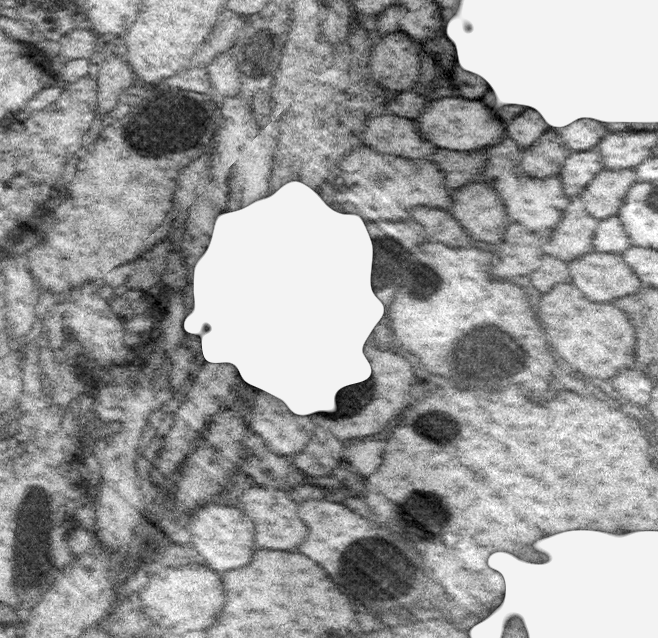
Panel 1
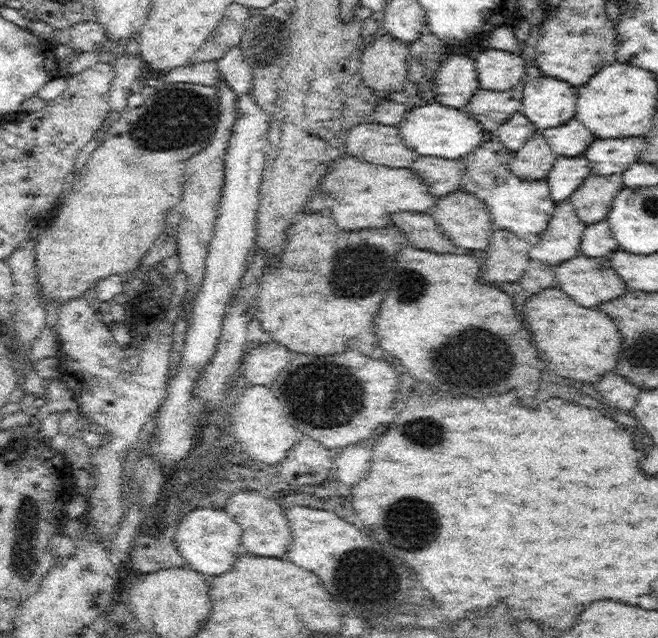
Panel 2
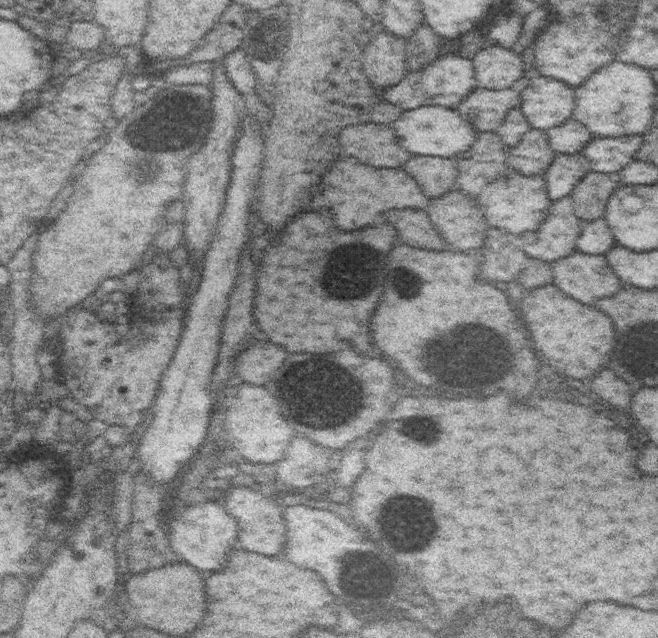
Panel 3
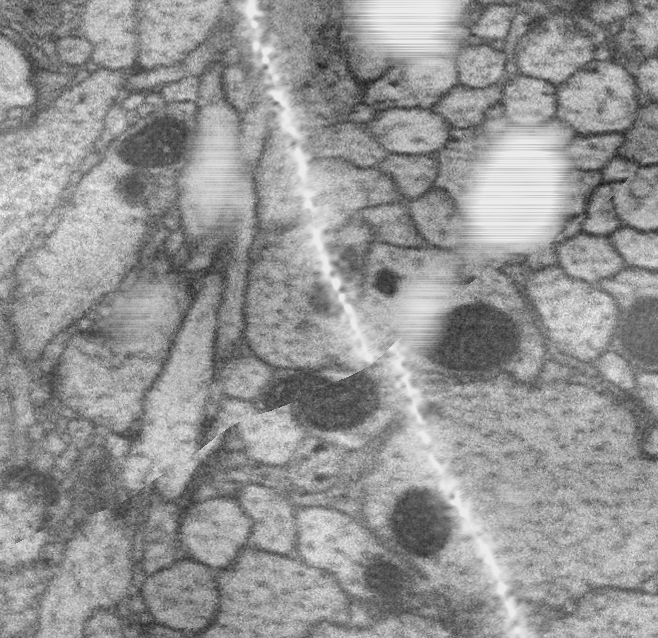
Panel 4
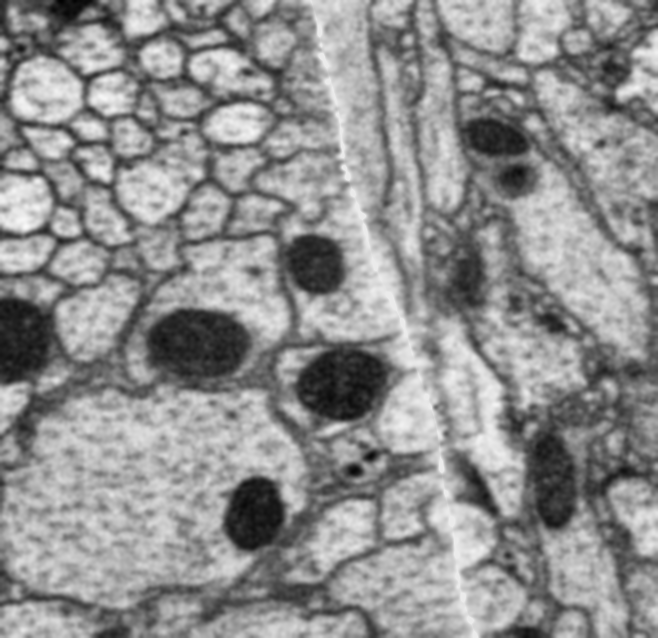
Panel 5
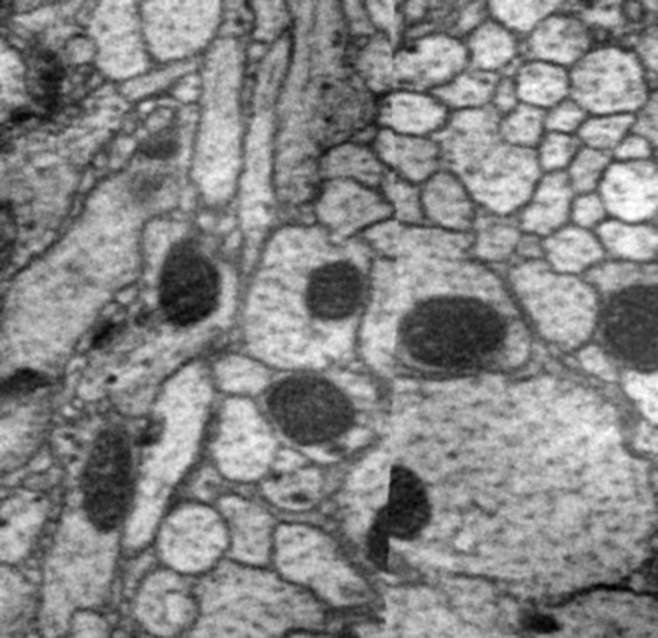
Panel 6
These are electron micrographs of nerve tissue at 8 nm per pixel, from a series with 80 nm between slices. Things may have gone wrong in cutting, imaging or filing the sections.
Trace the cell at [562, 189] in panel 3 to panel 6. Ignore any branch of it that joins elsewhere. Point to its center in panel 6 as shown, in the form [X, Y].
[556, 153]

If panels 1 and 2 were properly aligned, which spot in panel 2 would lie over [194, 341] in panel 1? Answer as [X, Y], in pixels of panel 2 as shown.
[184, 349]

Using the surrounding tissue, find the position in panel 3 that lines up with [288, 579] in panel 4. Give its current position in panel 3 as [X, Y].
[273, 578]

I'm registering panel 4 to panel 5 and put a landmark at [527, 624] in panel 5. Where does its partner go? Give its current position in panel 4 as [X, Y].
[147, 617]

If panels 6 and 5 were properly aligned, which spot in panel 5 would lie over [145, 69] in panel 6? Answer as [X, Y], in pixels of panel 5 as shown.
[513, 59]

